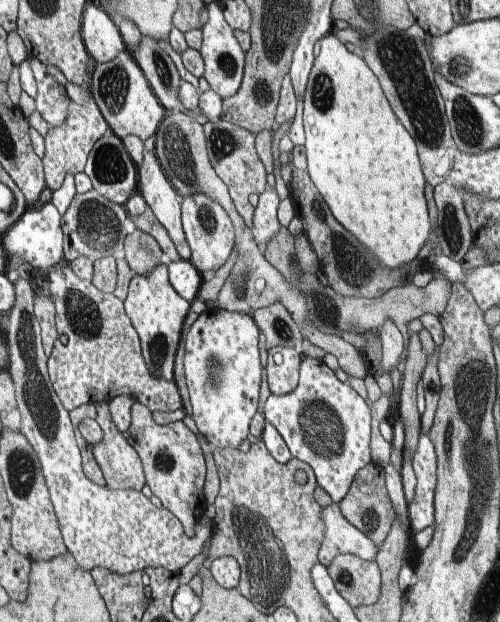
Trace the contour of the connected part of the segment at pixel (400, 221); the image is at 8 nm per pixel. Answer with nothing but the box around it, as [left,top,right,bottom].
[303,34,431,273]

